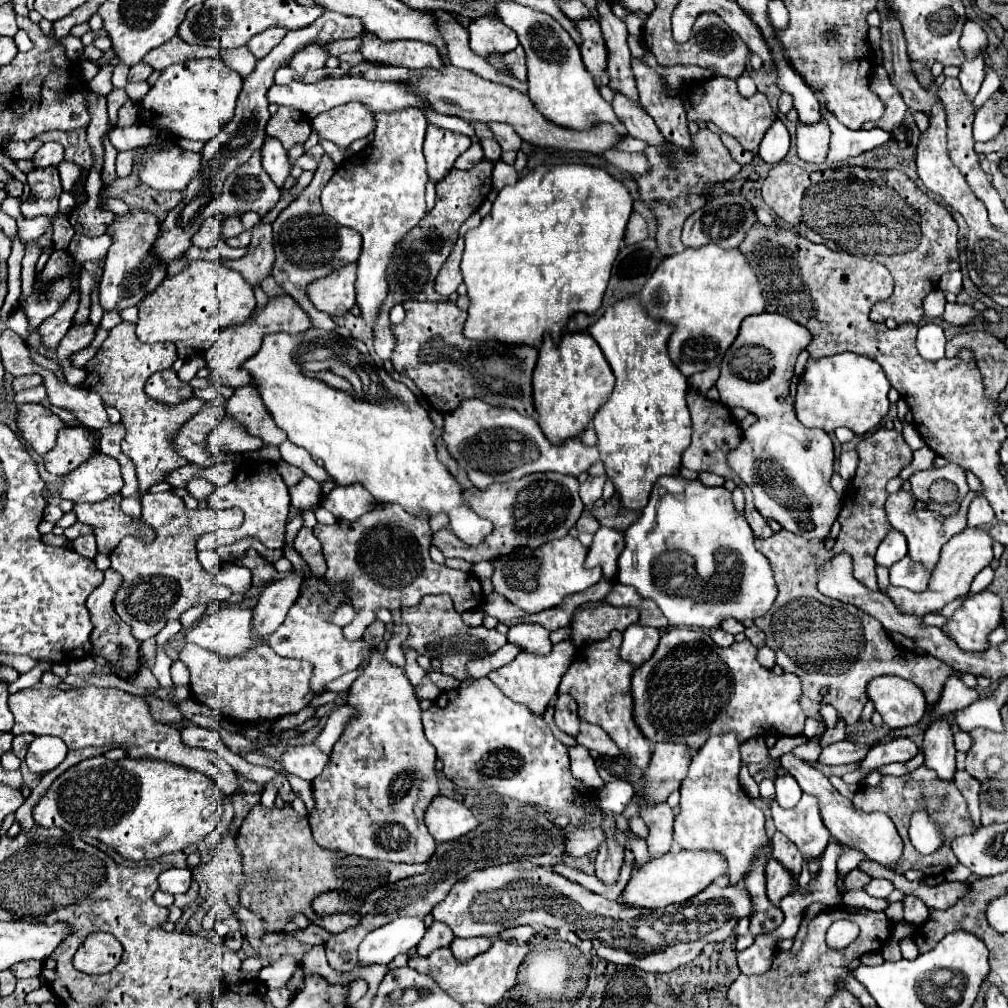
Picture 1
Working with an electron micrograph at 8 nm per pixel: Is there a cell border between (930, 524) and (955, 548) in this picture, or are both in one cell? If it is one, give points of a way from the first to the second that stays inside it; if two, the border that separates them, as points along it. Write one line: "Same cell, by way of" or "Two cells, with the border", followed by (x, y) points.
Two cells, with the border (931, 574), (938, 564), (942, 547), (954, 535), (961, 533), (967, 527)

